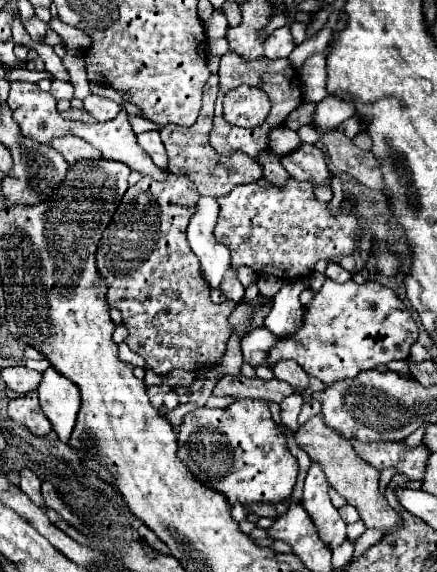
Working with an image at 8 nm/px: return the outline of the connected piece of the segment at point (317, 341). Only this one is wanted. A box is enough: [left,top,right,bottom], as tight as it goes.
[270,279,418,385]

